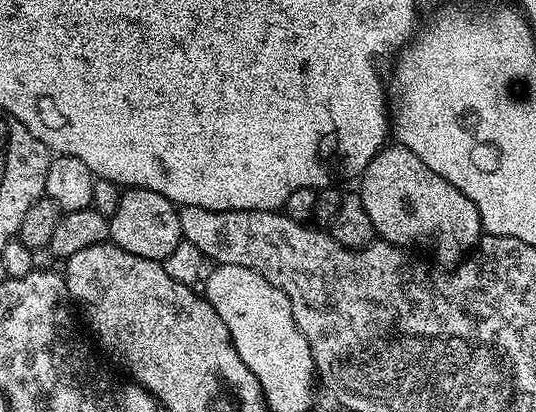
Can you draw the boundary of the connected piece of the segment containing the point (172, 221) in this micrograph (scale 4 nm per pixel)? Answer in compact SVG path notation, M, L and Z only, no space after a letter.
M128 187L120 194L118 211L108 218L108 236L111 244L122 247L122 251L130 251L130 255L163 263L182 239L180 214L177 206L162 195L149 189Z

